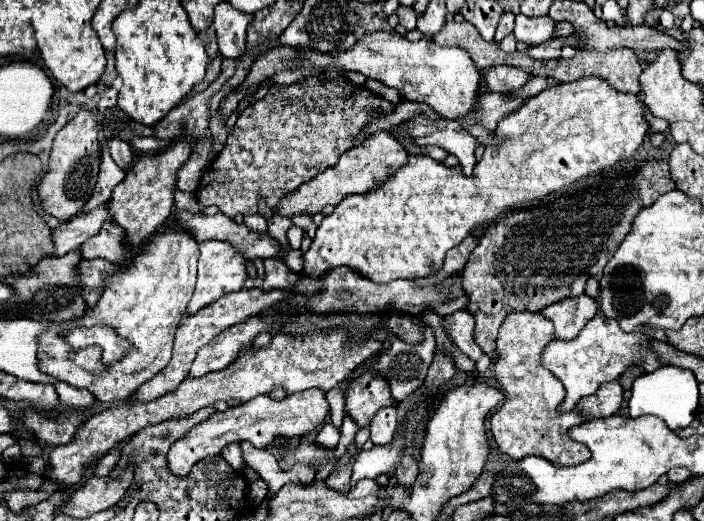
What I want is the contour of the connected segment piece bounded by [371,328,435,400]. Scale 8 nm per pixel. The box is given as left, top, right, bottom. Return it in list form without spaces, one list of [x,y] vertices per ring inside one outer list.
[[[425,328],[425,340],[423,340],[421,344],[407,344],[407,342],[399,340],[393,332],[387,332],[387,330],[375,332],[373,338],[379,340],[379,342],[383,342],[383,344],[389,340],[391,348],[389,348],[389,352],[381,354],[381,356],[377,358],[377,362],[373,362],[371,370],[373,370],[373,372],[381,372],[381,374],[387,378],[387,382],[389,382],[389,386],[391,386],[391,394],[393,394],[395,400],[405,400],[409,394],[413,394],[413,392],[423,384],[423,380],[425,380],[425,376],[427,376],[427,368],[429,368],[429,364],[431,364],[431,360],[433,360],[435,336],[433,336],[431,328]]]

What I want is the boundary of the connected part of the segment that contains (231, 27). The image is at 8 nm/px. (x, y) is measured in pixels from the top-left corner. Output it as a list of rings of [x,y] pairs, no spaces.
[[[221,2],[215,6],[213,30],[217,32],[219,50],[223,58],[239,58],[245,50],[247,26],[253,22],[251,14],[243,14],[235,10],[229,2]]]

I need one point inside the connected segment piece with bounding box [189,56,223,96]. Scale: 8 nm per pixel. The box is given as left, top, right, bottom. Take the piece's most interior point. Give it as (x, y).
(214, 68)

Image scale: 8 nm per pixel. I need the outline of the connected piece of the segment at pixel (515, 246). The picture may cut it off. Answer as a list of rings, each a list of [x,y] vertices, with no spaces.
[[[667,160],[641,162],[631,176],[597,176],[591,180],[593,182],[585,186],[563,192],[563,196],[555,196],[543,204],[537,204],[535,208],[527,208],[527,212],[511,212],[511,216],[503,216],[503,220],[497,220],[485,230],[477,248],[471,252],[461,274],[463,290],[469,296],[467,312],[475,316],[475,342],[493,362],[497,360],[497,330],[509,312],[539,312],[559,300],[583,294],[589,278],[601,280],[605,264],[615,254],[615,248],[619,248],[619,244],[623,242],[623,236],[631,232],[631,224],[639,210],[647,208],[647,204],[653,204],[663,192],[675,188]]]

